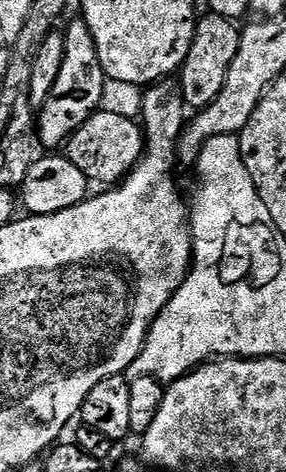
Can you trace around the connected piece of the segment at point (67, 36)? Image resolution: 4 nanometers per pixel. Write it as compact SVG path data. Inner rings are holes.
M75 17L64 28L64 59L57 74L56 83L44 101L41 108L36 111L36 139L46 149L58 149L65 145L69 139L88 121L94 112L103 106L102 94L106 91L108 80L100 57L96 53L96 41L92 37L92 29L88 29L85 19Z

